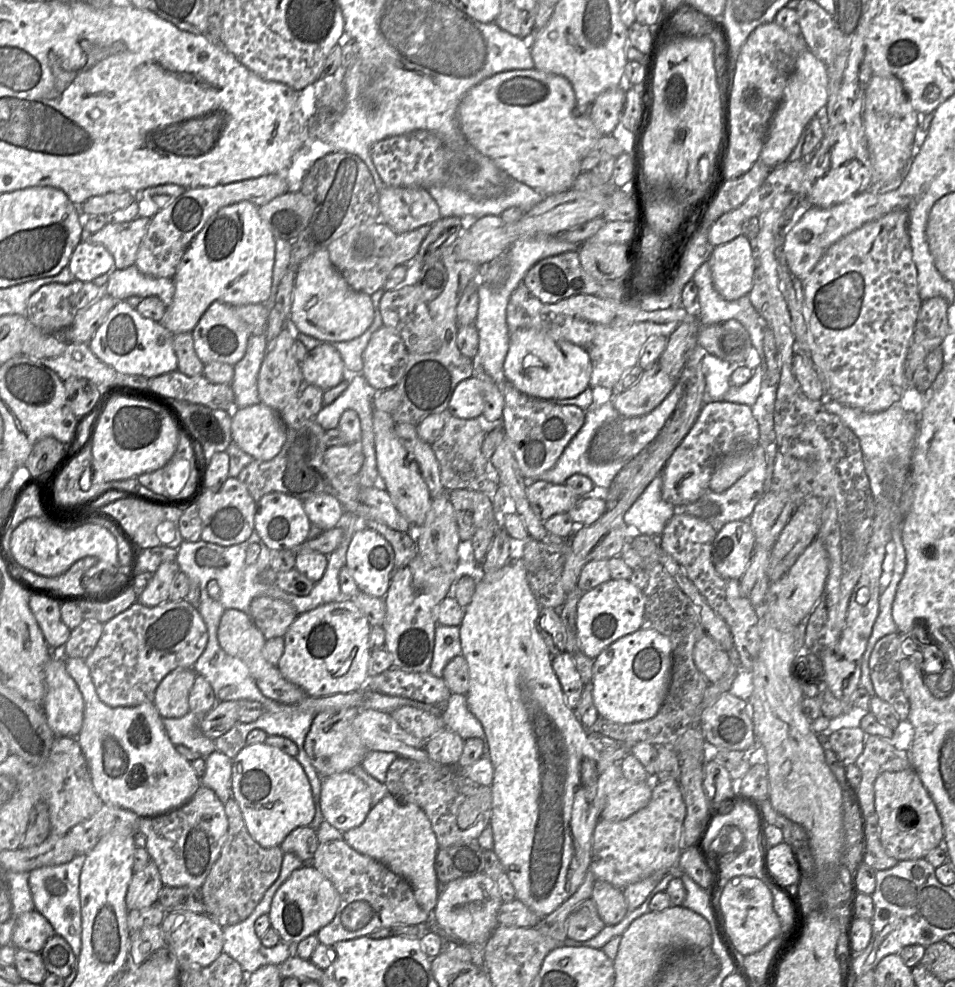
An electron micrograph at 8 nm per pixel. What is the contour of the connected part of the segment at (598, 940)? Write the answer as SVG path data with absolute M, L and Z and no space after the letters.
M649 894L645 901L636 909L627 913L627 915L615 925L606 925L600 933L598 933L593 938L587 941L576 941L567 937L564 941L563 946L567 947L592 947L601 949L607 944L611 939L618 935L622 935L624 931L630 926L630 924L637 918L651 911L649 908L650 901L654 896Z

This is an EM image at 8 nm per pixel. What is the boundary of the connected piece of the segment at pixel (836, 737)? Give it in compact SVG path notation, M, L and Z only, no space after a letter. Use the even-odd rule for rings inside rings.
M860 727L841 728L829 736L832 750L845 767L855 764L863 752L866 734Z

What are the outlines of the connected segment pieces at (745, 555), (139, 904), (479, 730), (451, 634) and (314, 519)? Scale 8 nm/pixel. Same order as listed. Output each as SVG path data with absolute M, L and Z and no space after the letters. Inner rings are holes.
M748 521L725 524L712 545L712 562L716 572L725 579L740 580L755 549L755 536Z
M150 860L141 871L132 875L125 897L128 911L157 904L163 886L158 867Z
M451 694L443 708L446 728L457 733L463 740L478 738L482 740L484 755L488 755L488 742L482 725L470 712L465 695Z
M438 625L435 631L435 646L429 671L443 678L445 666L456 656L461 655L460 630L458 626Z
M318 494L303 501L306 515L311 524L319 526L323 531L337 527L344 509L332 495Z

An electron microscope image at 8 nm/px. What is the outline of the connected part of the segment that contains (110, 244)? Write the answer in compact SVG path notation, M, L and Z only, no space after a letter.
M140 217L125 223L106 224L87 240L103 245L114 257L116 269L135 264L140 243L145 236L151 218Z

